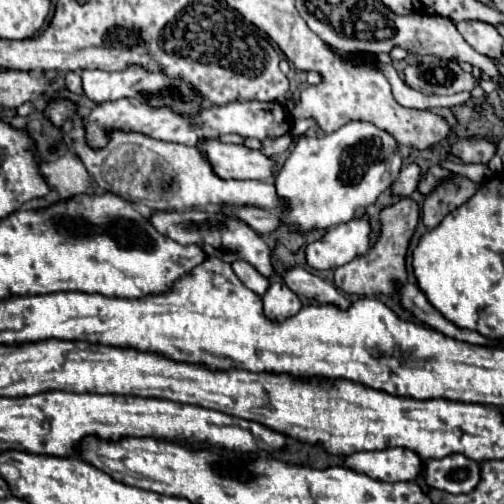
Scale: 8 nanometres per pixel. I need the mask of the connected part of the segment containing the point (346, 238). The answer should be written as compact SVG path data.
M355 217L347 223L327 229L327 233L305 247L305 259L311 269L337 269L369 251L371 227L367 219Z

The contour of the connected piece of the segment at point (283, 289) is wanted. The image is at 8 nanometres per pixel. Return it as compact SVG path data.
M273 281L263 295L263 307L269 319L281 321L295 315L303 305L301 305L301 299L287 285Z

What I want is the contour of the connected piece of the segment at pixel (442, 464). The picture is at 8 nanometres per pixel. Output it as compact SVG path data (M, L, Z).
M459 453L443 459L429 459L425 461L425 481L453 495L469 493L481 481L481 465Z

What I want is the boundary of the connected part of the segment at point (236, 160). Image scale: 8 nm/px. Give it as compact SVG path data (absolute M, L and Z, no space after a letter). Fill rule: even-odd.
M205 139L199 149L211 159L215 173L221 179L271 181L275 177L275 161L245 145L225 145L217 139Z

